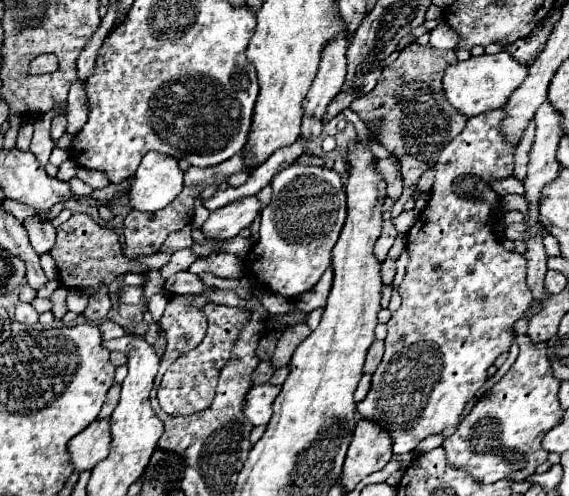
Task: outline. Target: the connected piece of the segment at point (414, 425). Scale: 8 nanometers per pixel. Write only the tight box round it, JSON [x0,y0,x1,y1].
[357,109,533,453]

